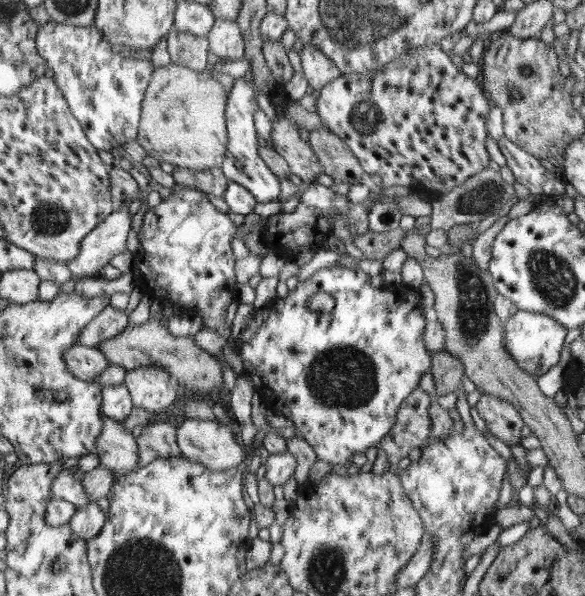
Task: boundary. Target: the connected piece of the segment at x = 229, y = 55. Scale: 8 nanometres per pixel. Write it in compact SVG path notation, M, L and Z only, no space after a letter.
M217 18L207 37L211 41L211 51L215 59L230 62L244 58L245 42L237 21Z

